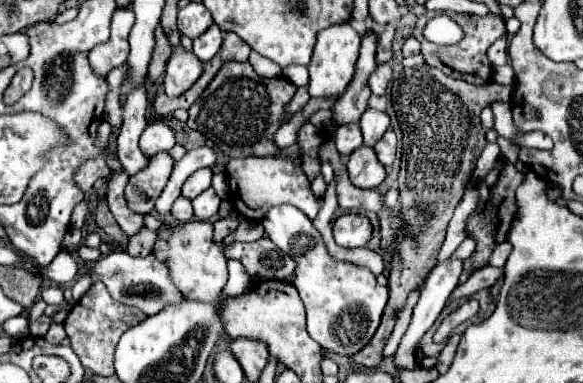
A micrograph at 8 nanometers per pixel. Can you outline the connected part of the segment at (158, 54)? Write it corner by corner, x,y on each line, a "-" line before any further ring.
157,27
157,31
155,31
155,49
153,49
151,63
149,63
149,73
147,73
149,81
157,81
165,73
165,65
167,65
167,59
171,55
171,49
173,47
169,45
163,29

